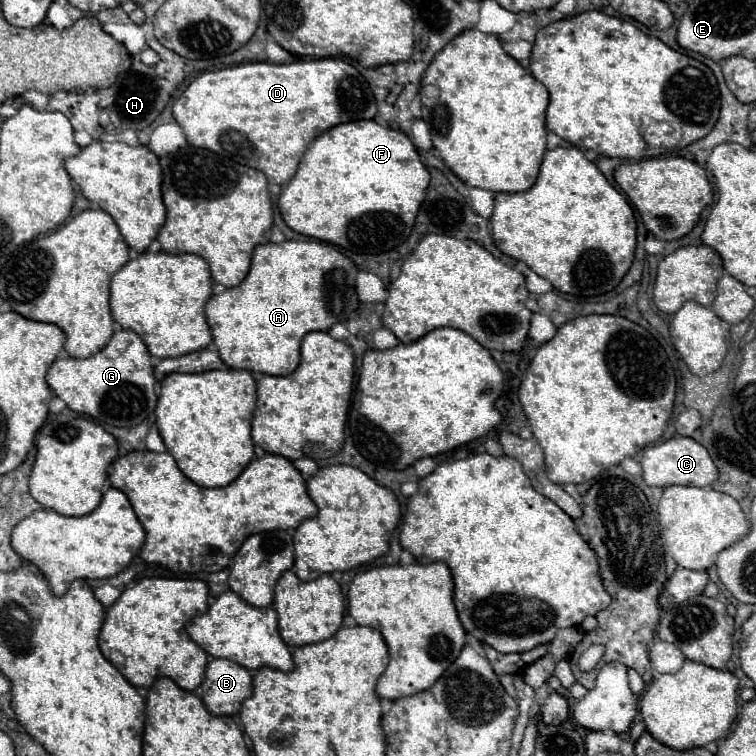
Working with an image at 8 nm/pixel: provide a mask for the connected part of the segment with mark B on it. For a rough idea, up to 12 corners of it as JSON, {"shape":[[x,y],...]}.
{"shape":[[229,659],[205,669],[201,699],[213,715],[239,713],[249,671]]}

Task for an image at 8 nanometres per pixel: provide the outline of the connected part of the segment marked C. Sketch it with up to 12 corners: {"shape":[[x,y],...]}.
{"shape":[[691,437],[643,449],[643,481],[651,487],[717,479],[707,449]]}

